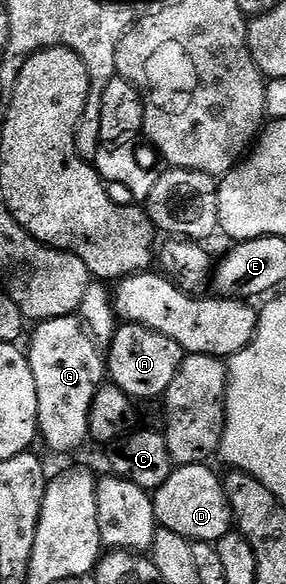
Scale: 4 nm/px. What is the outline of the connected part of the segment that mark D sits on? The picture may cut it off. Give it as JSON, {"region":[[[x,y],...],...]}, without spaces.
{"region":[[[210,464],[181,465],[172,468],[169,479],[154,490],[155,520],[158,528],[177,531],[186,541],[217,542],[232,532],[231,504],[223,490],[220,474],[211,470]]]}

